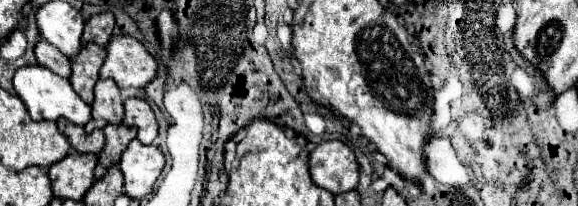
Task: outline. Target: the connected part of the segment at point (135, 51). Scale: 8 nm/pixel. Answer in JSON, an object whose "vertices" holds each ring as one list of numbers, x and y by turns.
{"vertices":[[117,35,107,45,107,57,99,71,101,79,113,79,119,89,145,87,157,73,157,61,129,35]]}

